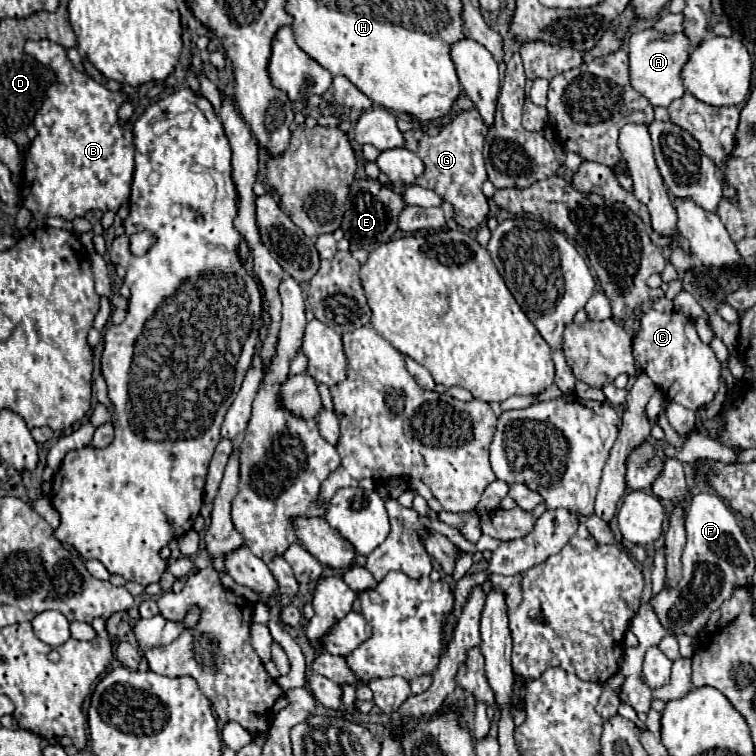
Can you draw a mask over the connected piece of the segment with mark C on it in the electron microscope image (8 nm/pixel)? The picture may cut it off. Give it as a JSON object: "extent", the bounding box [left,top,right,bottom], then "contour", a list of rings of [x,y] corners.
{"extent":[634,311,720,411],"contour":[[[648,311],[642,317],[642,329],[634,337],[634,357],[654,385],[674,403],[698,411],[710,403],[720,385],[720,363],[714,351],[704,345],[696,333],[694,319],[678,311]]]}

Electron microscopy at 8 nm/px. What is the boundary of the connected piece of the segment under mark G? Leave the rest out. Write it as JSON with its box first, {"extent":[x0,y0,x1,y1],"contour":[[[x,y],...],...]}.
{"extent":[404,109,488,229],"contour":[[[470,109],[470,111],[462,113],[462,115],[458,115],[436,137],[428,137],[422,131],[406,131],[404,133],[406,147],[412,153],[416,153],[424,161],[424,165],[426,165],[426,171],[424,171],[422,177],[416,179],[416,185],[434,191],[442,201],[448,201],[454,207],[454,211],[456,211],[456,223],[460,227],[464,227],[464,229],[476,229],[482,221],[486,221],[486,215],[488,215],[488,199],[482,193],[482,183],[488,179],[486,177],[486,169],[484,169],[484,155],[482,155],[486,133],[488,133],[488,127],[480,121],[480,115],[476,113],[476,109]]]}

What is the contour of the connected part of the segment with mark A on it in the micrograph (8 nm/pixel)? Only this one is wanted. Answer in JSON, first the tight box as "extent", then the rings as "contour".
{"extent":[628,29,690,107],"contour":[[[642,29],[628,39],[630,83],[650,101],[652,107],[668,107],[674,99],[680,99],[686,93],[682,83],[682,69],[690,57],[688,49],[688,39],[682,33],[674,33],[672,37],[668,37],[656,33],[654,29]]]}

